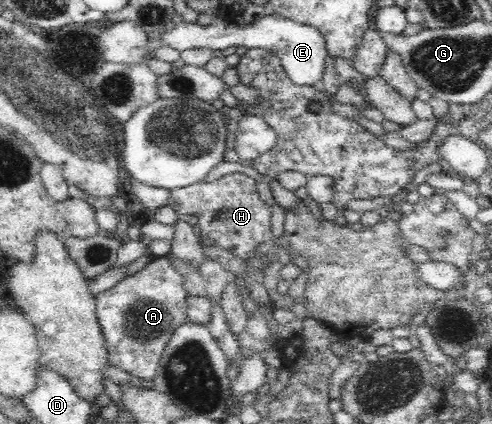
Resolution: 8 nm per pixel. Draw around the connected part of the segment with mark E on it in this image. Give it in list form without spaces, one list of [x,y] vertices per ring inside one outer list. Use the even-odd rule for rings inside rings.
[[[266,16],[261,20],[256,20],[253,24],[240,25],[236,23],[228,23],[221,19],[215,20],[213,24],[209,26],[198,26],[198,24],[182,23],[176,24],[170,27],[170,29],[163,35],[160,41],[153,42],[150,44],[147,50],[147,59],[152,60],[156,58],[156,50],[160,46],[168,46],[173,50],[178,50],[180,53],[200,48],[210,48],[212,51],[220,50],[223,51],[229,47],[240,48],[244,46],[248,49],[266,49],[274,52],[278,58],[280,58],[282,67],[285,68],[287,76],[292,80],[293,84],[297,86],[314,86],[316,82],[322,80],[324,76],[324,64],[329,55],[326,51],[325,40],[322,39],[322,35],[317,31],[316,28],[305,27],[305,24],[298,24],[294,20],[287,20],[280,16]]]

